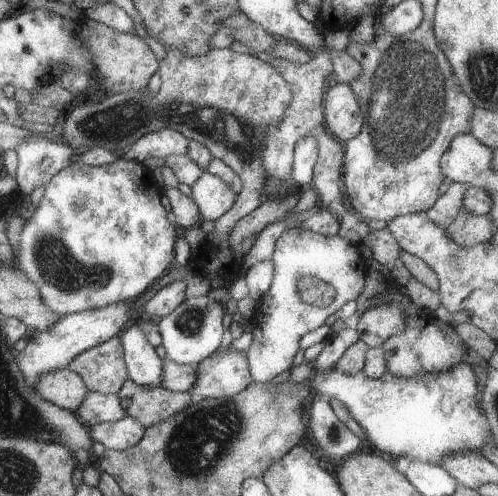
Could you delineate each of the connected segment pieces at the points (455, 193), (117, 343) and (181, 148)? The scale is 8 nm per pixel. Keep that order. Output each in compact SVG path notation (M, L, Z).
M452 182L443 196L436 200L435 207L430 208L425 216L430 218L436 225L442 226L444 230L454 222L458 214L464 208L464 196L469 189L466 184Z
M120 334L79 355L69 368L83 378L90 392L104 395L117 394L130 378Z
M170 128L148 132L143 139L132 145L125 154L127 159L148 163L149 159L166 159L171 155L187 155L190 141L182 133Z

